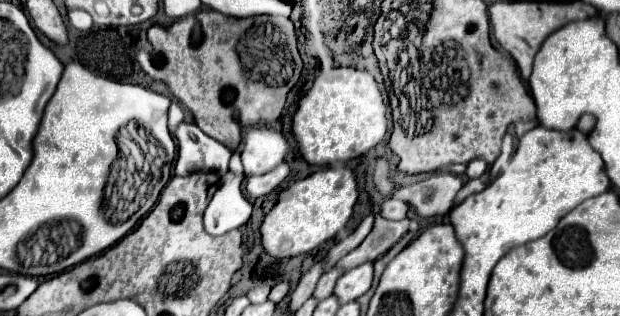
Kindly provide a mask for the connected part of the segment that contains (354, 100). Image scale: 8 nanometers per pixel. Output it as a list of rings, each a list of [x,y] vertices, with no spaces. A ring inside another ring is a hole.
[[[335,68],[315,78],[311,90],[299,100],[293,116],[293,136],[299,154],[309,166],[329,166],[363,156],[387,134],[387,106],[375,78],[357,68]]]

